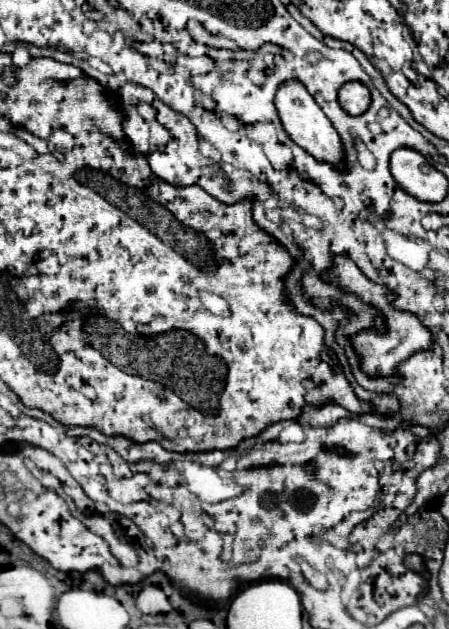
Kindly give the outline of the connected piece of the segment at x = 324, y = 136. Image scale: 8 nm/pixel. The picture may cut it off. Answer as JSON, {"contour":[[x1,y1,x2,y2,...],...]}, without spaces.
{"contour":[[288,81,284,83,278,93,276,93,276,109,280,115,280,121,290,135,290,139,300,145,306,153,310,153,314,159,322,163,330,163,332,167,344,171,346,161,344,161,344,147,338,131,332,127,330,119,324,115,324,111,318,107,318,103,312,99,312,95,306,91,306,87,298,81]]}

